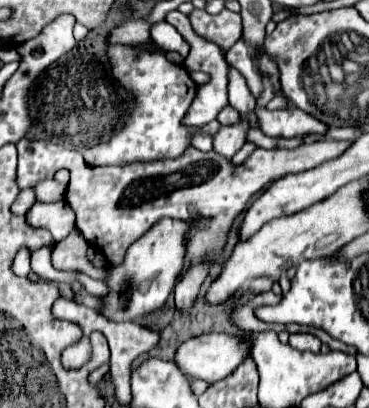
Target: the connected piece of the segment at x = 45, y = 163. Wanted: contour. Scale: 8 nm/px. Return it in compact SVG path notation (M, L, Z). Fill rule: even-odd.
M22 139L18 141L18 185L34 187L44 179L52 179L58 169L68 169L70 191L66 191L66 201L76 213L76 227L90 245L104 253L110 265L122 263L128 247L148 229L152 229L154 223L158 223L162 217L190 223L214 219L214 229L198 229L198 225L190 227L190 233L186 235L186 263L178 275L180 279L194 263L204 261L208 255L212 255L212 263L220 259L234 219L246 211L248 201L268 183L276 181L278 177L302 173L318 167L324 161L336 159L350 145L352 141L314 141L292 151L266 151L258 147L242 165L234 165L230 159L214 151L204 153L190 147L176 159L90 167L76 151L68 151L46 141Z

